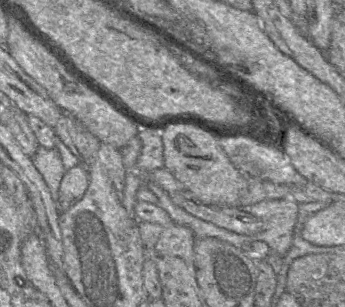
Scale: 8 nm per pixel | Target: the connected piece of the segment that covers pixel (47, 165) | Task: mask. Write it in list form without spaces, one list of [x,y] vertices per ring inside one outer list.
[[[39,146],[31,160],[43,176],[52,200],[56,202],[59,197],[60,184],[66,172],[60,154],[56,149]]]

